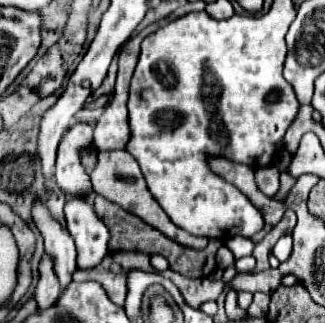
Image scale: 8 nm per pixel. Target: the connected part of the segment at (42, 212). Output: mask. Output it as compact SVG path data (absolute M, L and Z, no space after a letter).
M35 203L33 207L33 219L45 239L45 251L53 261L55 275L61 283L61 289L65 289L71 283L71 277L75 273L75 243L73 237L63 229L47 211L43 203Z

